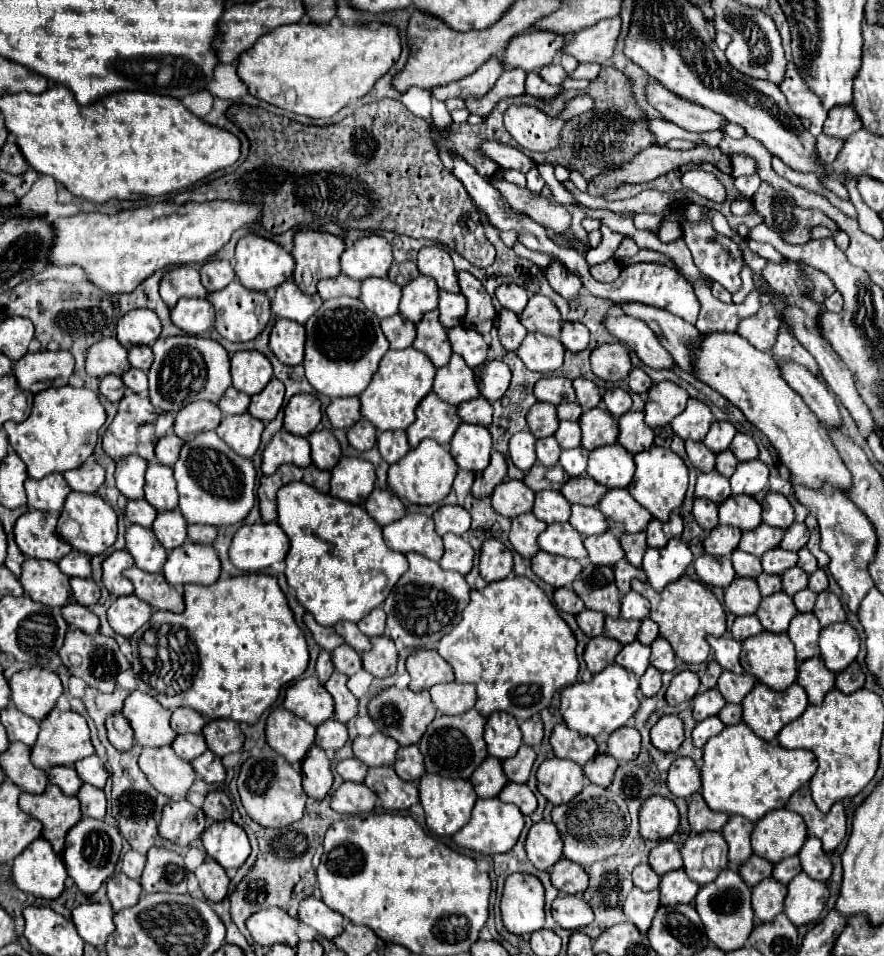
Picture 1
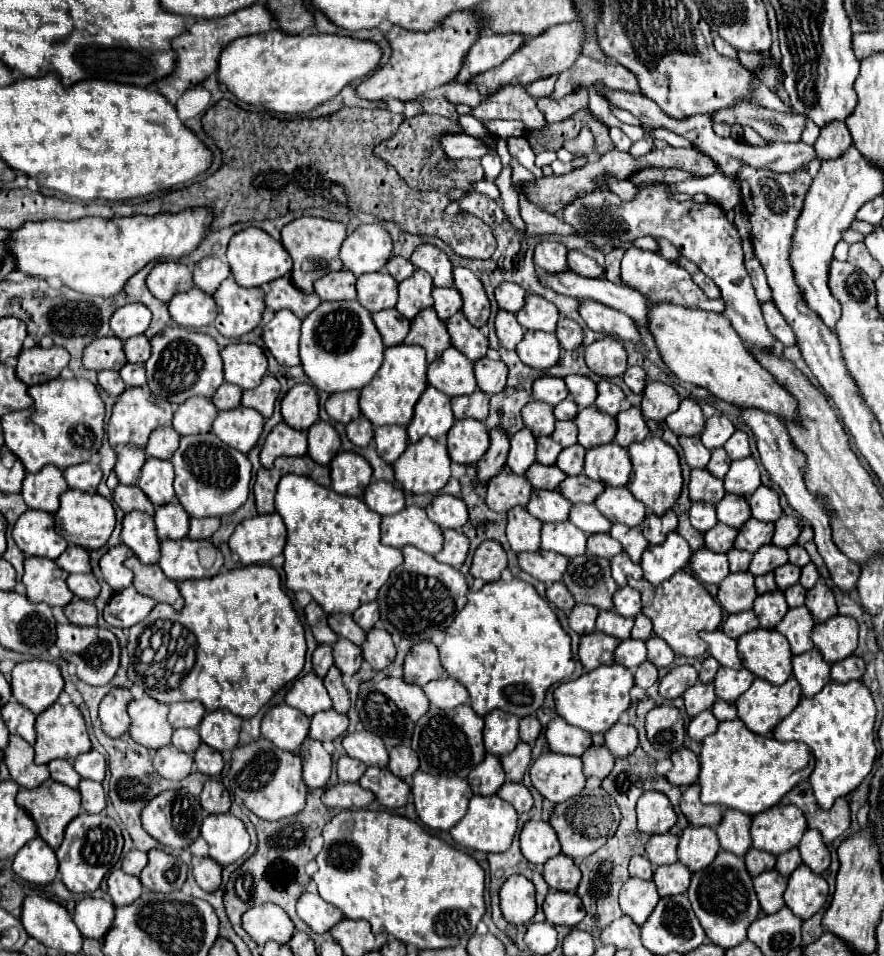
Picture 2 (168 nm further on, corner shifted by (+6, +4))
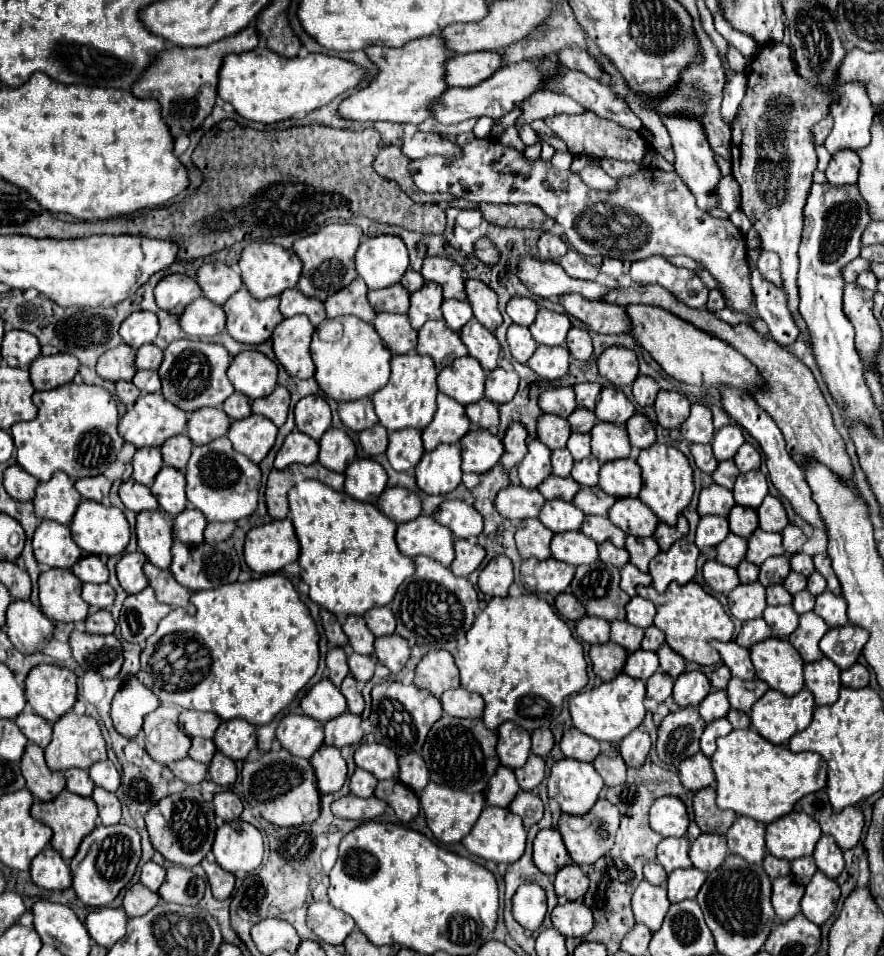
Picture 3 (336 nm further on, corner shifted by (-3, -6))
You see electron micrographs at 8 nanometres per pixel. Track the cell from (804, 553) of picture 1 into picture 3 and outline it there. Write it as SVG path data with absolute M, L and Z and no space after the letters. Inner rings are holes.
M796 553L790 557L790 565L792 565L792 571L796 573L802 573L806 577L810 577L814 573L814 563L812 563L812 557L806 555L806 553Z

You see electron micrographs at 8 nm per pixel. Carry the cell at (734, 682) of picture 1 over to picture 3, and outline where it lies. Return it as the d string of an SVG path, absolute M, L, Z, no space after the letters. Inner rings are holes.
M732 677L726 691L728 691L730 707L748 713L750 707L768 691L768 683L764 683L764 681L760 681L760 679L744 681L744 679Z

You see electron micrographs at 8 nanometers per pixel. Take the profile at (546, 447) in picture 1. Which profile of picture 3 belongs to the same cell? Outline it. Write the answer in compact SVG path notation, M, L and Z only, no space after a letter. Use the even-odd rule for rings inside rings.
M556 449L552 451L552 473L558 477L568 477L570 469L574 465L574 459L568 449Z

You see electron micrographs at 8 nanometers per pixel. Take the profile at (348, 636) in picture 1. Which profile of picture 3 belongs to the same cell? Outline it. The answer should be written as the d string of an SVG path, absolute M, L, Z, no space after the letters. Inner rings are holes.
M350 615L344 625L342 625L348 641L350 641L350 647L356 651L356 653L362 653L362 655L370 655L374 651L374 635L372 631L368 629L364 617L356 617L356 615Z

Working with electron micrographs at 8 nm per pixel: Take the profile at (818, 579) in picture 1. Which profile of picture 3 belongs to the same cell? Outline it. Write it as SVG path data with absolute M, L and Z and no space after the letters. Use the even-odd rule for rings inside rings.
M812 573L810 577L808 577L808 591L816 597L816 595L820 595L820 593L824 593L826 591L826 579L820 575L820 573Z

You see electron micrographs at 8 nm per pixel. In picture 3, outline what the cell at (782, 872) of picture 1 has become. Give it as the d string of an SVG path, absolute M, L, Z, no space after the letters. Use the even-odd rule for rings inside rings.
M800 857L800 859L792 861L790 865L792 865L792 877L796 877L796 881L800 881L800 885L808 885L812 875L816 873L816 863L812 857Z

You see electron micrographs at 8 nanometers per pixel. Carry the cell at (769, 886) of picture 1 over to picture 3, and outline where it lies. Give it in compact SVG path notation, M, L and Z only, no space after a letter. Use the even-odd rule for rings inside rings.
M778 877L772 881L772 905L780 921L792 919L800 913L800 899L804 895L804 885L796 883L794 877Z

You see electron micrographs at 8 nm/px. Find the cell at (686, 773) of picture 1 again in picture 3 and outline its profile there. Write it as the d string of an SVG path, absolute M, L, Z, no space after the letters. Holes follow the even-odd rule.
M696 753L684 759L678 767L678 775L680 775L680 783L694 793L714 785L714 771L712 771L710 759L704 757L702 753Z

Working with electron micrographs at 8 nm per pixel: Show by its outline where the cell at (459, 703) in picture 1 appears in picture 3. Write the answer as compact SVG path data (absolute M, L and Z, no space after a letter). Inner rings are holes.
M464 687L444 691L440 701L442 701L444 713L452 717L482 717L482 711L484 711L484 699L478 693L466 691Z

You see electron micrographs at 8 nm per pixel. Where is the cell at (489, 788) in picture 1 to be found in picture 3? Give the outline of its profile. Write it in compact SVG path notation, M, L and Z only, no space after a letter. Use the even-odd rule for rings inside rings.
M500 765L488 783L486 803L496 805L496 807L508 807L518 791L520 791L520 787L516 783L514 771Z

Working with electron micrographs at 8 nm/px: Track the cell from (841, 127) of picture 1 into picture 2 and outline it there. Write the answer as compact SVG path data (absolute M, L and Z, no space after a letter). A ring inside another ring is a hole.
M829 123L821 129L821 135L815 143L817 159L837 159L851 147L851 135L845 123Z

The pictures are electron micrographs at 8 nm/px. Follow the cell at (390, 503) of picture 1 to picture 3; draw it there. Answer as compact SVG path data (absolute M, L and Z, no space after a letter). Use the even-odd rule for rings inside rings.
M386 487L376 507L394 523L406 523L420 515L420 499L414 491L404 487Z

